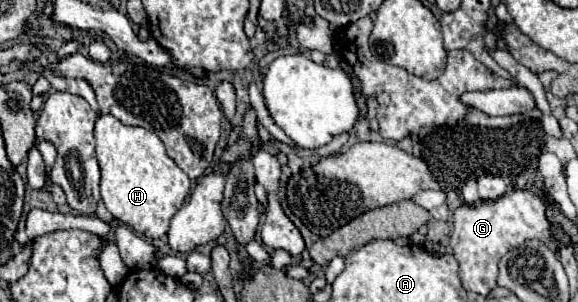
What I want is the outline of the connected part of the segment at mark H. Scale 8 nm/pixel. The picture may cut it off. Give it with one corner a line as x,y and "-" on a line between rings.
99,115
95,141
101,167
101,201
109,213
145,239
157,241
165,237
171,217
181,209
189,193
189,177
167,157
161,139
143,127
127,127
111,115

